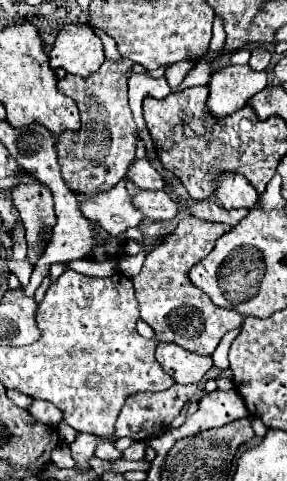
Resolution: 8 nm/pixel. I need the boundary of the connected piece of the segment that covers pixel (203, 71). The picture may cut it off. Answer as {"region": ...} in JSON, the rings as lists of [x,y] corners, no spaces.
{"region":[[[199,63],[199,67],[191,69],[191,73],[185,77],[185,81],[181,83],[181,87],[177,89],[187,89],[187,87],[195,87],[195,85],[207,85],[211,81],[211,75],[215,73],[215,67],[211,63]]]}

